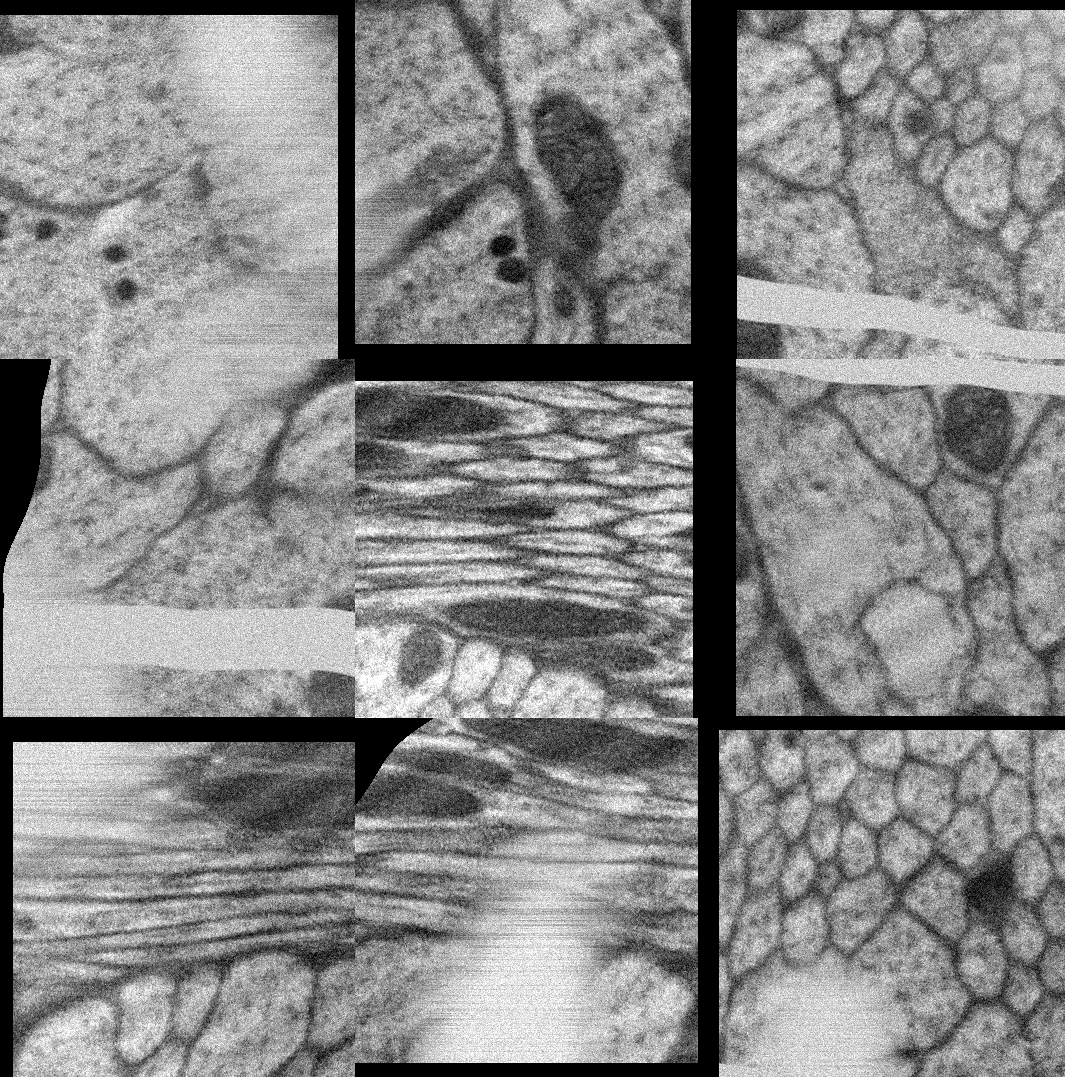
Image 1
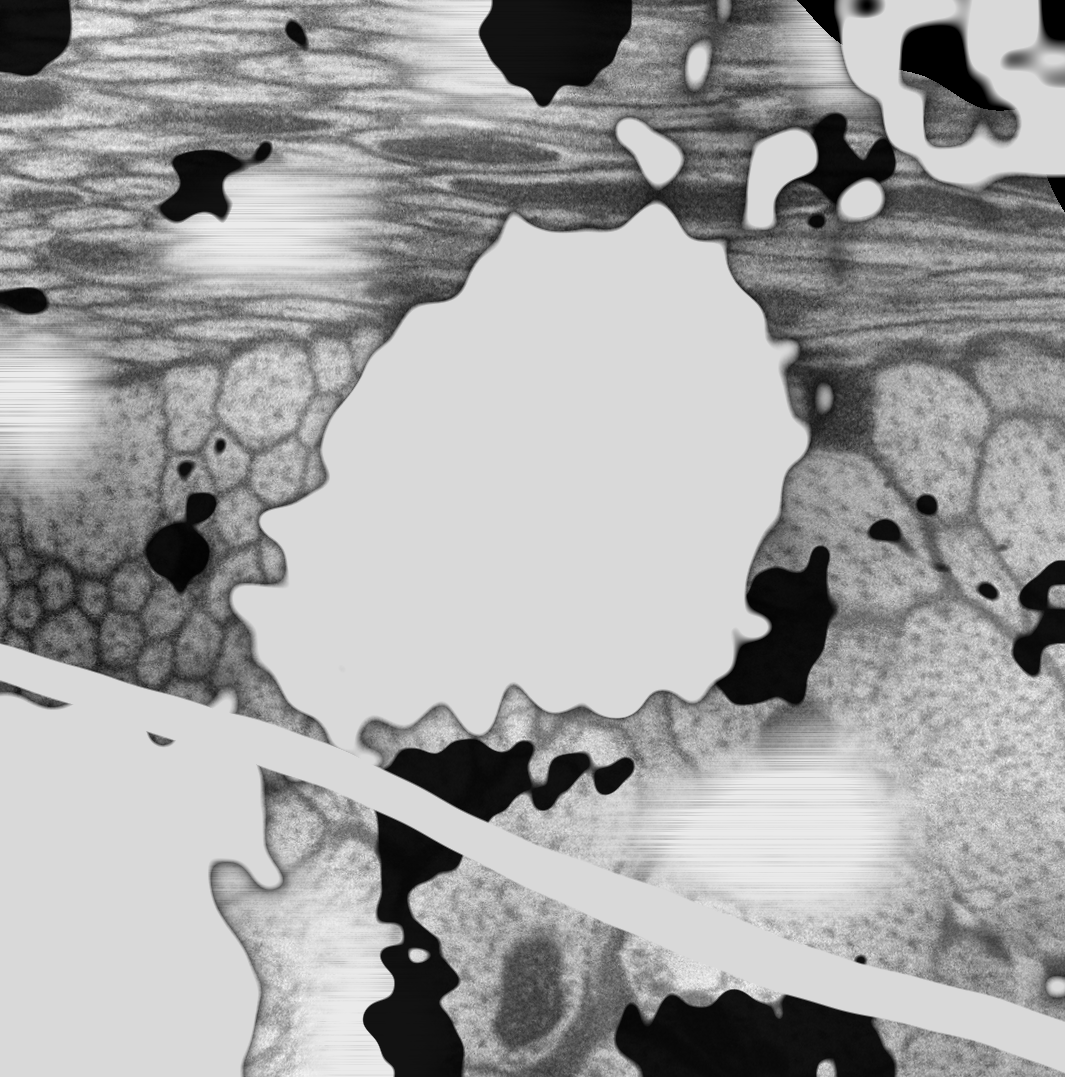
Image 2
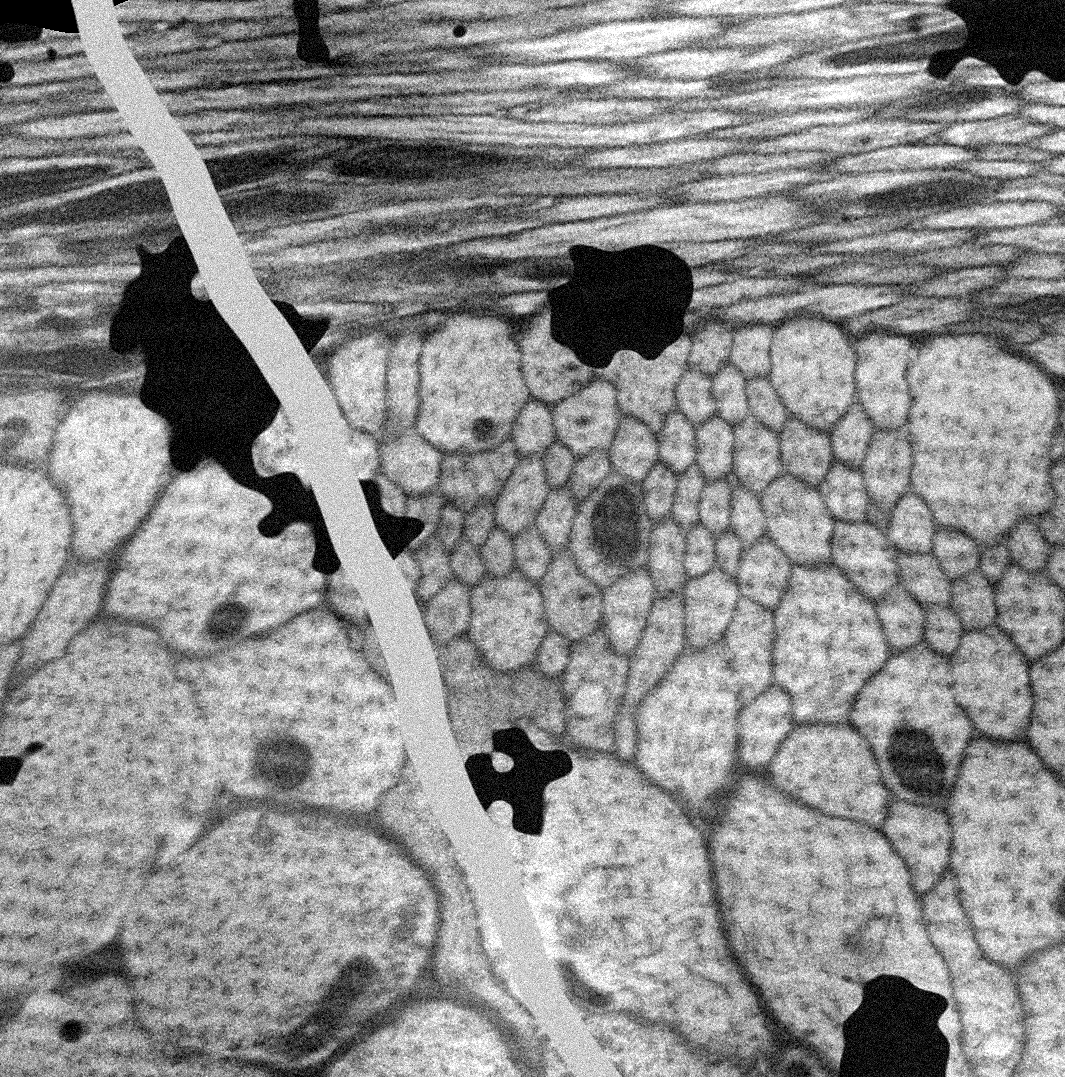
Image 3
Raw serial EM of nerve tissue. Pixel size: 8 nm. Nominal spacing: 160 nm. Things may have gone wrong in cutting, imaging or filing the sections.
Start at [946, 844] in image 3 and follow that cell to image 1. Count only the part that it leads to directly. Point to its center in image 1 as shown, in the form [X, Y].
[966, 512]

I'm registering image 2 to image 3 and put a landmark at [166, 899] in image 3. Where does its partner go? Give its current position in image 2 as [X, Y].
[906, 894]

